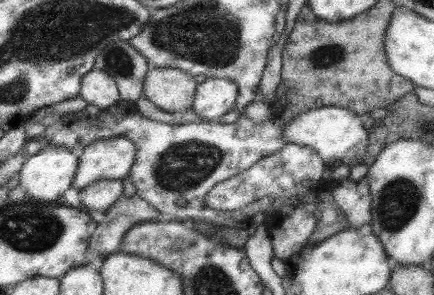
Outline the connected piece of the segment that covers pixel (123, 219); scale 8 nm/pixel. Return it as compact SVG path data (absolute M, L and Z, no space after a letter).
M137 194L130 199L123 195L104 212L103 220L93 226L88 248L98 256L107 257L109 254L119 252L122 237L126 234L127 230L144 222L160 220L164 220L162 215L155 208L152 208L145 199L140 198Z

